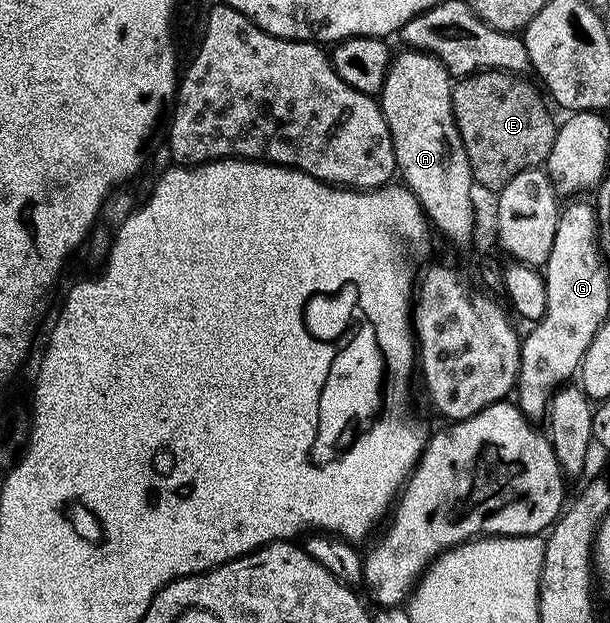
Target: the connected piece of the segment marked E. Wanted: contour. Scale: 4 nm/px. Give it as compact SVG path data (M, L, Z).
M486 69L470 76L462 77L454 83L452 110L464 149L467 151L468 164L474 183L498 192L503 186L525 169L542 165L549 157L557 133L557 122L553 120L544 100L536 88L516 73L502 72L500 69Z

